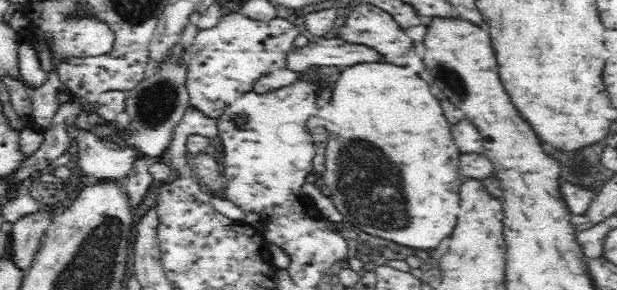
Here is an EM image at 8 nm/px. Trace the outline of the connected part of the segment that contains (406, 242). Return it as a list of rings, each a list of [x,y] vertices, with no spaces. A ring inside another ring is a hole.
[[[358,61],[341,67],[339,71],[330,96],[332,116],[324,122],[328,148],[324,172],[318,178],[330,190],[330,198],[346,222],[364,232],[416,250],[438,248],[442,238],[452,234],[456,212],[462,208],[457,197],[458,187],[462,184],[458,173],[461,154],[452,141],[451,125],[446,122],[438,99],[431,92],[431,85],[410,68],[384,61]]]

